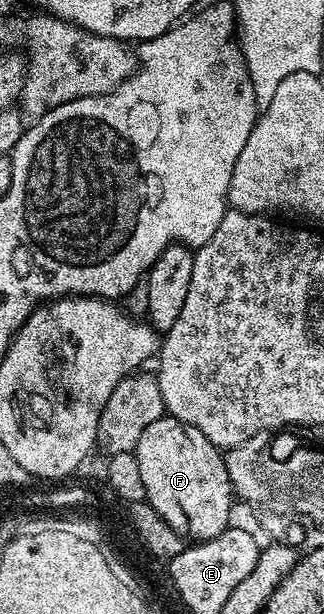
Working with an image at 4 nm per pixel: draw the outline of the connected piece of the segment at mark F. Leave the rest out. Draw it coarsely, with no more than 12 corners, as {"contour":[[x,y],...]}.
{"contour":[[159,417],[134,452],[144,500],[195,543],[230,528],[225,454]]}

